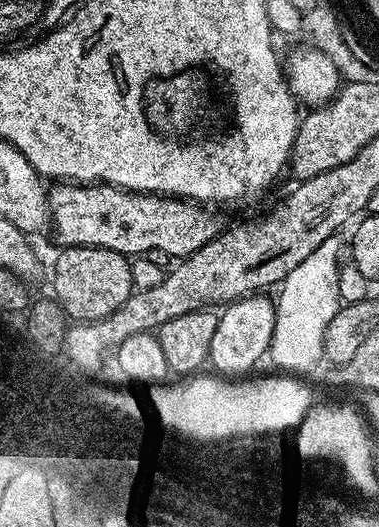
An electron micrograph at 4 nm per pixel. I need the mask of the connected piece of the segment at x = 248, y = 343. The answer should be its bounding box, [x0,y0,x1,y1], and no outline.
[208,296,277,376]

